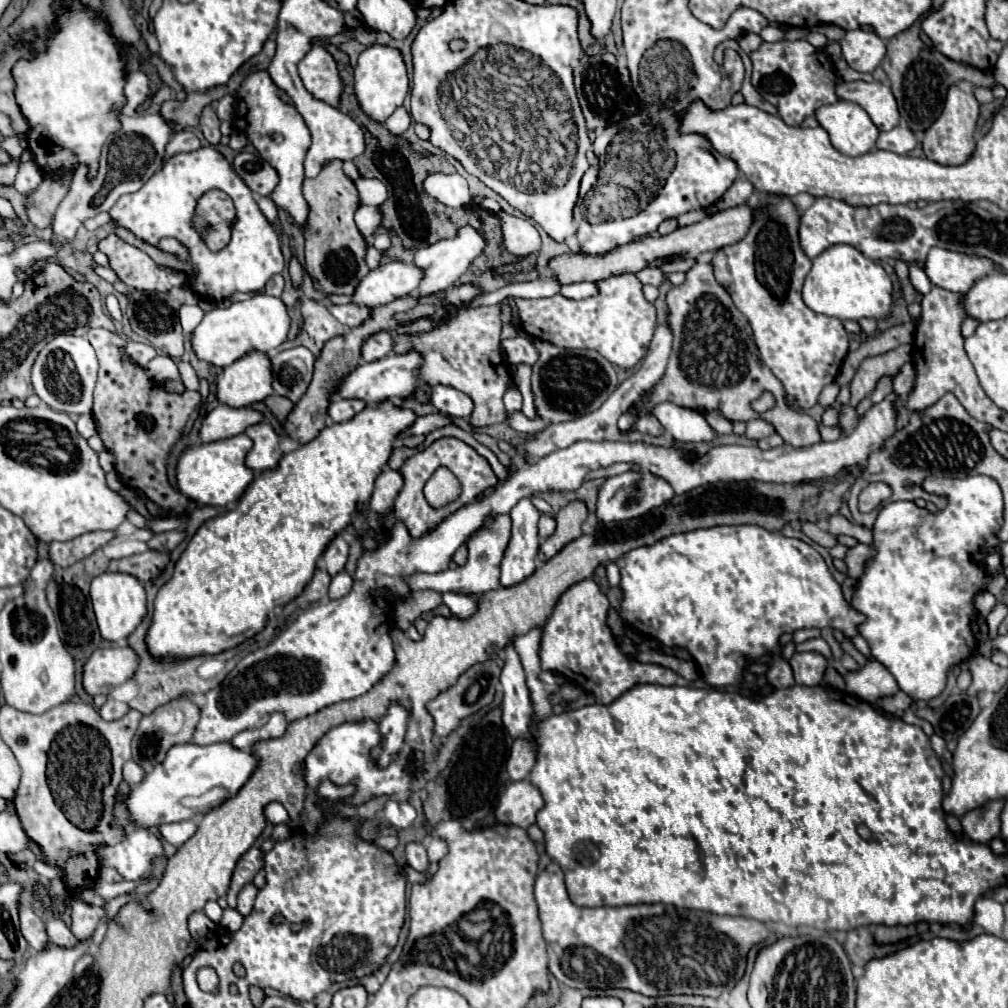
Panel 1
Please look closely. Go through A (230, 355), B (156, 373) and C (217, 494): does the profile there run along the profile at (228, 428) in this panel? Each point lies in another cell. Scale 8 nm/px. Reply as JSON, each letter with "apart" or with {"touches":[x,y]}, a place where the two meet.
{"A":"apart","B":"apart","C":{"touches":[222,438]}}

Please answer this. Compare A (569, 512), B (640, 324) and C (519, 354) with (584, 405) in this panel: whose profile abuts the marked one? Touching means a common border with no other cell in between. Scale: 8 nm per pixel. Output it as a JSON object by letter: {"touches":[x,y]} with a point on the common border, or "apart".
{"A":"apart","B":{"touches":[579,348]},"C":{"touches":[538,351]}}

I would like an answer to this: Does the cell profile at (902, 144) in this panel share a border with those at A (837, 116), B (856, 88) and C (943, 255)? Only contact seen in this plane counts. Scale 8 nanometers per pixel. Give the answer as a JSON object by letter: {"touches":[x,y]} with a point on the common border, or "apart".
{"A":{"touches":[876,140]},"B":{"touches":[891,129]},"C":"apart"}

